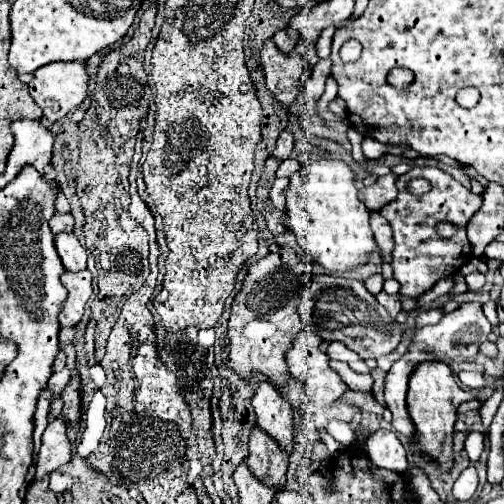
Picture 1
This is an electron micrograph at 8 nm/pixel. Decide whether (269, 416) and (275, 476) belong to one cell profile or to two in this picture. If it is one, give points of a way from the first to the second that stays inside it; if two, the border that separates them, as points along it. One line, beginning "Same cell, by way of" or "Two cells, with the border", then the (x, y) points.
Two cells, with the border (256, 424), (260, 427), (260, 430), (266, 431), (284, 450), (288, 451), (288, 454), (290, 454)

